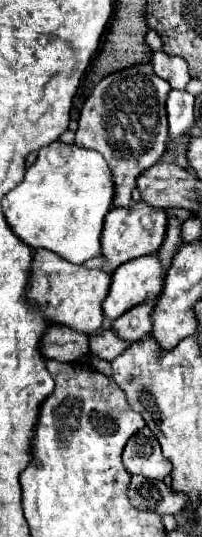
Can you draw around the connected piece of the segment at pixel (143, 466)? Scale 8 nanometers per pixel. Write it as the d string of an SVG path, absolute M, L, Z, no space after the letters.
M147 426L127 442L123 466L129 474L141 474L151 480L163 480L171 472L171 462L161 454L159 440Z

